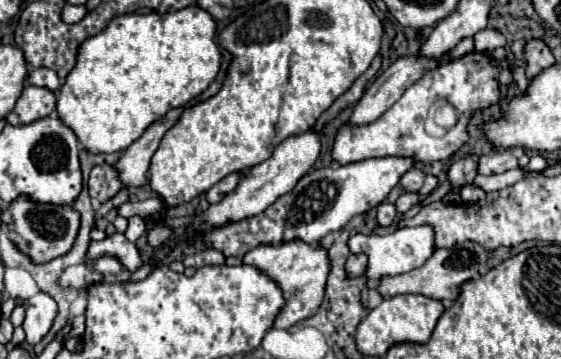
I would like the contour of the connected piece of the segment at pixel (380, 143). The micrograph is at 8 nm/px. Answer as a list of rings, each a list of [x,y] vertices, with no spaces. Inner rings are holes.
[[[468,53],[446,65],[436,67],[434,71],[426,73],[420,81],[404,91],[400,101],[396,101],[386,113],[382,113],[376,121],[368,125],[350,125],[344,123],[332,145],[332,159],[340,165],[348,165],[354,161],[364,161],[370,157],[410,157],[418,163],[432,163],[440,159],[450,159],[466,141],[466,125],[476,109],[484,109],[498,101],[498,69],[492,67],[490,57],[482,53]],[[446,99],[454,105],[458,113],[458,123],[446,131],[442,137],[430,137],[424,131],[424,121],[428,109],[434,101]]]

